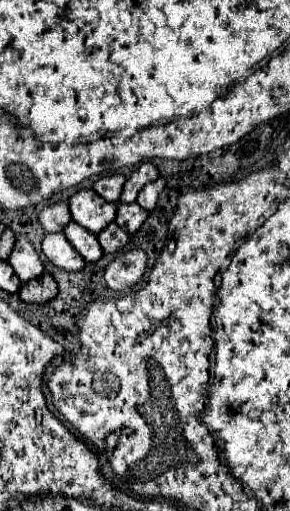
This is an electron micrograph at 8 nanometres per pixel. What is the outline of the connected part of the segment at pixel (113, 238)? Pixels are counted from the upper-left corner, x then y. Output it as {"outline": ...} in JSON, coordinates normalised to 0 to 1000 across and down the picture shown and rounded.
{"outline":[[[383,436],[369,448],[355,448],[355,452],[334,460],[334,468],[341,468],[341,476],[348,476],[348,483],[355,483],[362,495],[397,499],[403,491],[417,491],[417,487],[438,479],[445,460],[438,460],[424,448],[410,448],[397,436]]]}

